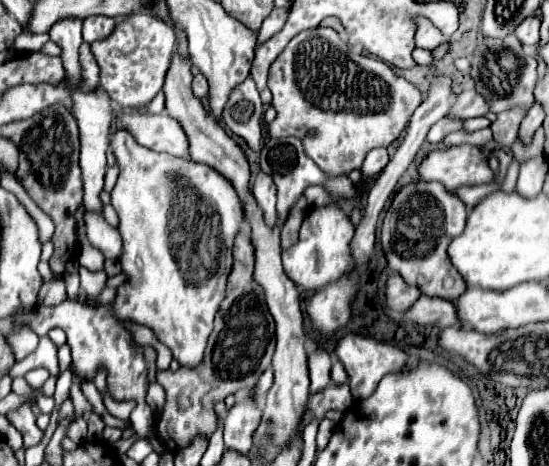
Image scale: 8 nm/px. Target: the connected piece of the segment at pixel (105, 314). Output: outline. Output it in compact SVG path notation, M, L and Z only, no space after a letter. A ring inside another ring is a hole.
M114 131L112 151L120 165L120 175L112 189L112 207L120 217L118 231L122 235L122 255L118 261L122 265L126 281L116 289L116 297L108 305L88 307L66 299L56 307L40 305L34 313L22 317L22 321L30 323L32 329L38 331L38 335L52 327L62 327L68 335L68 345L72 349L72 373L78 375L80 381L94 381L96 371L102 367L106 371L108 393L114 397L114 401L136 401L130 421L136 435L144 439L148 437L153 423L153 412L145 401L148 369L144 359L144 347L138 345L132 331L126 329L126 321L152 329L156 339L172 351L174 359L182 367L194 369L202 365L208 337L214 329L214 317L222 301L226 299L226 281L234 265L234 237L238 235L240 225L246 217L234 185L230 185L226 177L222 177L216 169L210 169L208 165L172 157L168 153L150 151L138 145L134 137L126 131Z

